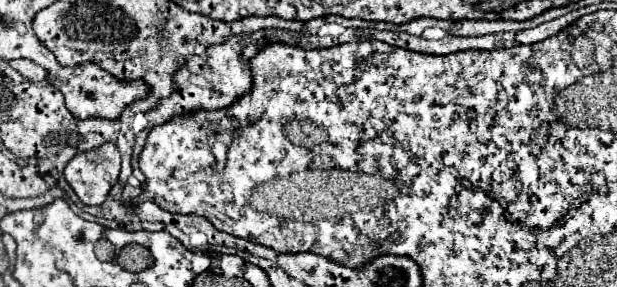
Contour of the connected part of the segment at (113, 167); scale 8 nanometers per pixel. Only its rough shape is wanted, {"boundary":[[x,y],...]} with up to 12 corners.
{"boundary":[[115,143],[78,153],[64,177],[83,205],[117,183]]}

